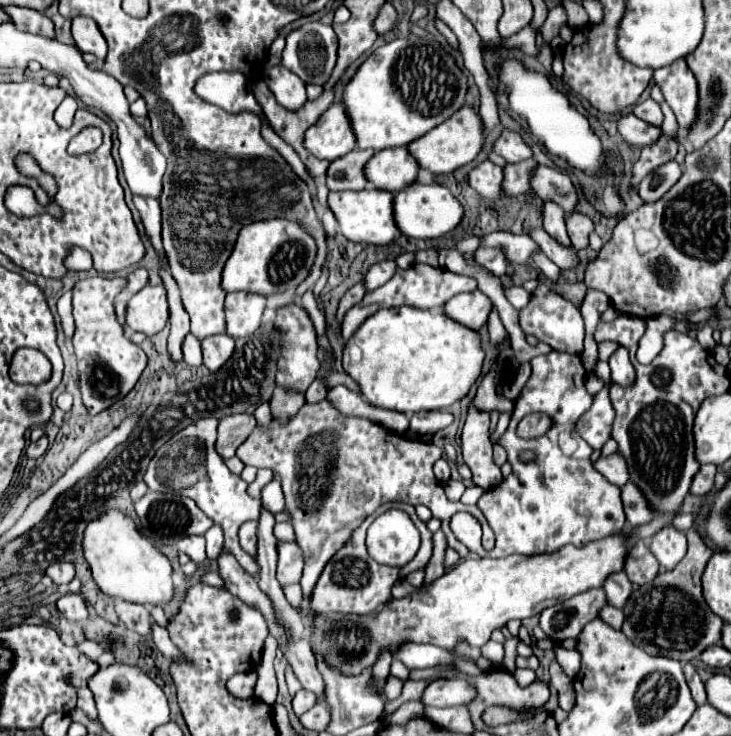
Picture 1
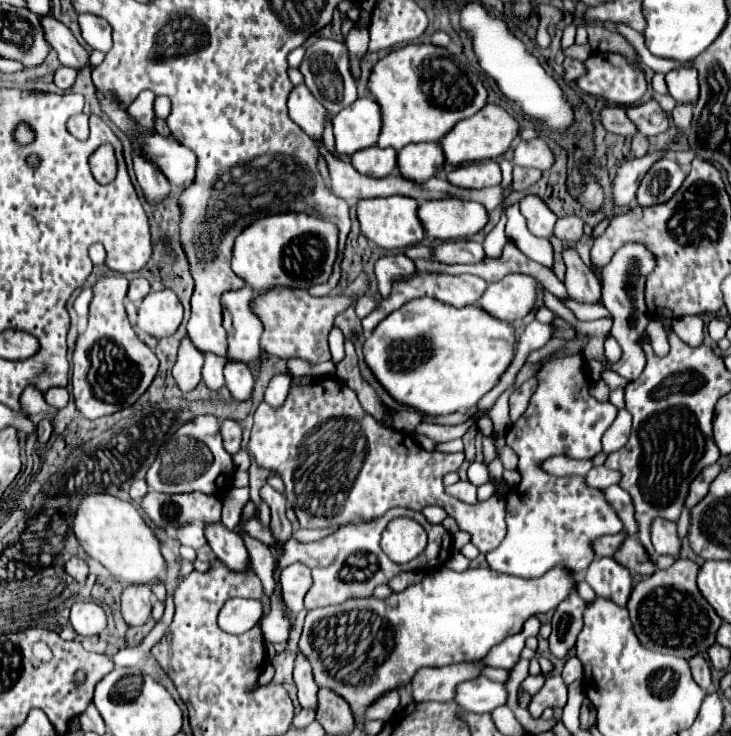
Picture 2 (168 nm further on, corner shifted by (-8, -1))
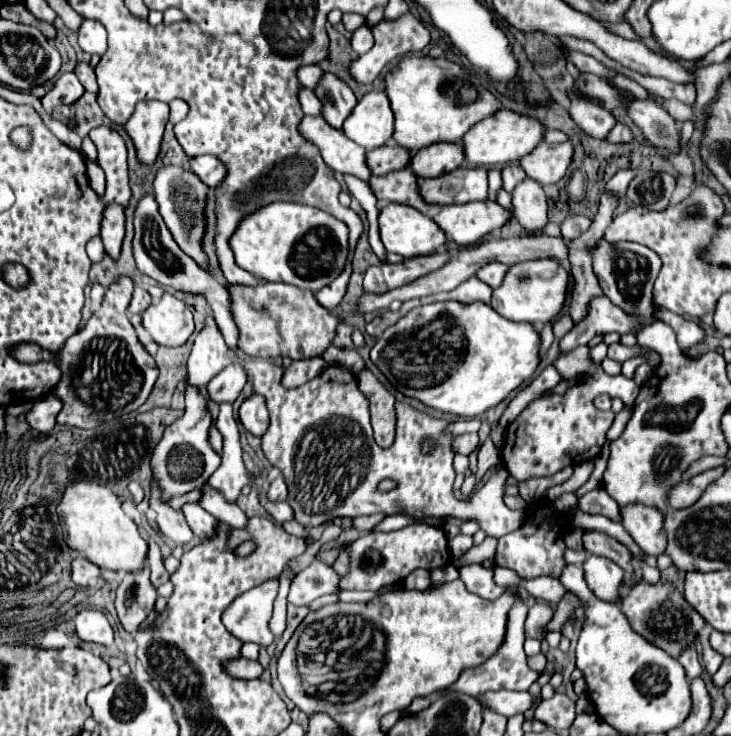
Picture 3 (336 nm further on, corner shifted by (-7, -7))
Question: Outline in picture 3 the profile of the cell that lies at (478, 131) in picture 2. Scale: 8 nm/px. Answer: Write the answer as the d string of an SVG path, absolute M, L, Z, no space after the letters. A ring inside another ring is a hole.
M500 109L494 115L478 121L464 137L462 137L462 147L464 147L464 157L468 165L476 167L502 167L506 163L518 161L522 155L530 153L534 145L542 141L544 127L530 117L518 115L508 109Z

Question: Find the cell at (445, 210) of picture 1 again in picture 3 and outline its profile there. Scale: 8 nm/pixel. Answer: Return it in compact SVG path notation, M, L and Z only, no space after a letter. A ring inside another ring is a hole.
M474 201L464 205L448 205L434 217L434 223L448 239L482 241L490 231L500 229L510 219L508 211L494 201Z

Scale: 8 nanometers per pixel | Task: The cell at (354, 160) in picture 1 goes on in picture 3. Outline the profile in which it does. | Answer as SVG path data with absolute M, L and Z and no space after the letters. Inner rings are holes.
M382 145L366 153L366 165L372 171L372 175L392 173L392 171L408 167L408 163L410 163L408 149L398 145Z

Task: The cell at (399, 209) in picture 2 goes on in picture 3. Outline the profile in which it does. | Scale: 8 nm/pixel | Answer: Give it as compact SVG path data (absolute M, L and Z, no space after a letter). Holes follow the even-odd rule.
M388 203L386 207L380 209L378 215L378 225L380 225L380 239L386 247L388 253L400 253L402 257L416 257L416 255L428 255L434 251L440 251L446 243L444 233L438 229L438 225L420 213L414 207L408 205L398 205L398 203Z

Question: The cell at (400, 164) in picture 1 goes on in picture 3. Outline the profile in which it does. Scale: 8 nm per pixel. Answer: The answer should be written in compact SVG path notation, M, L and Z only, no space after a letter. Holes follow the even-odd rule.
M434 143L422 147L410 159L410 169L416 177L440 177L444 173L454 171L464 163L462 145L450 143Z

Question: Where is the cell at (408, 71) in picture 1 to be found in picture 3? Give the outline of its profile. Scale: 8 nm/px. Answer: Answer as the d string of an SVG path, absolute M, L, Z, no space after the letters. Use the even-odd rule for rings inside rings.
M428 55L400 59L384 77L384 93L394 111L392 141L410 153L438 141L458 143L474 123L500 109L496 97L476 83L470 71L448 59L434 59Z

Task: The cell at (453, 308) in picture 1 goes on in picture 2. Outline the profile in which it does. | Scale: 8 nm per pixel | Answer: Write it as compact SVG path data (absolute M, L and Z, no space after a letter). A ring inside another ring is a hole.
M511 273L505 279L491 283L479 305L497 319L517 321L535 309L539 283L531 275Z

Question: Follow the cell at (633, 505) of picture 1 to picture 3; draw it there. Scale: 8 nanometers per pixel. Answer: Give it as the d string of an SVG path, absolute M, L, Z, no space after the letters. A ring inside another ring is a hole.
M602 487L594 489L594 491L588 491L586 495L582 495L580 501L578 501L578 507L584 513L600 513L600 515L616 521L616 523L622 521L620 505Z

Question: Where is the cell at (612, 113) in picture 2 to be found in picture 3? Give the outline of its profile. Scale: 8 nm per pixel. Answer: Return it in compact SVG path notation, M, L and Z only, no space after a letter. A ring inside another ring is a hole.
M576 93L570 95L570 101L572 101L570 115L576 121L576 125L584 133L588 133L596 139L606 139L608 133L612 131L612 127L616 125L614 115L608 109L604 109L600 103L596 103L588 97L576 95Z

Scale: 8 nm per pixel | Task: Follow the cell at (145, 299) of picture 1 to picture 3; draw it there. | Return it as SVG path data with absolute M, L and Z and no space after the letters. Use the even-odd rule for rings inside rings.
M170 293L142 313L142 325L150 337L164 347L180 347L194 331L190 309Z

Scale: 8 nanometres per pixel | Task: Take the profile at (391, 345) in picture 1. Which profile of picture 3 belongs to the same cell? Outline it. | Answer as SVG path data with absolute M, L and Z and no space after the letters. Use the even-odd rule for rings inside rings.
M458 301L430 303L408 311L398 323L390 325L370 351L372 363L384 373L384 377L406 397L418 399L420 403L438 409L442 413L452 413L458 417L476 417L486 409L498 405L506 399L522 381L532 377L538 365L538 333L530 323L514 323L498 315L486 303L462 305ZM430 327L432 333L420 333L418 329ZM426 357L434 359L426 359Z

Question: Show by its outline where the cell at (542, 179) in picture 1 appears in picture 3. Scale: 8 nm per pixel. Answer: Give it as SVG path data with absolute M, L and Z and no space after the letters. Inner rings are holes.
M508 165L502 169L502 181L504 181L504 191L512 193L516 189L518 183L522 183L526 179L526 173L520 165Z

